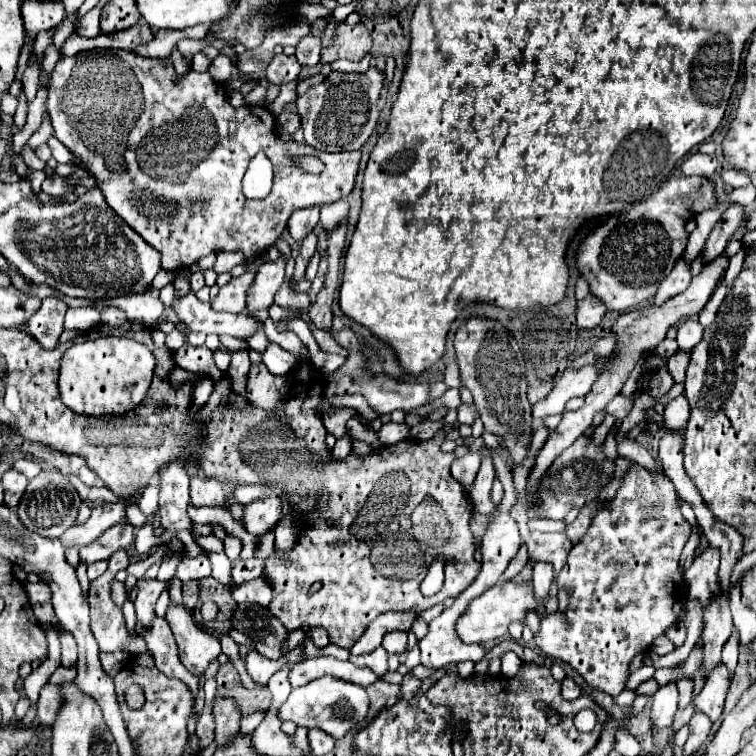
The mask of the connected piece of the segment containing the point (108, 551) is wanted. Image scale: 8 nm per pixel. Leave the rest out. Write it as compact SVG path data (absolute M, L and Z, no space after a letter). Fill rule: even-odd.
M120 521L118 525L110 527L94 545L86 545L86 549L80 549L80 561L94 563L98 559L108 559L118 549L128 549L134 541L132 525L126 521Z

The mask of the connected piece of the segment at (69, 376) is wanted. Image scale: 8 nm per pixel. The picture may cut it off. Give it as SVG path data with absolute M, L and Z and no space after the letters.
M98 337L72 345L61 359L59 391L72 411L86 415L126 413L146 397L156 359L150 349L126 337Z

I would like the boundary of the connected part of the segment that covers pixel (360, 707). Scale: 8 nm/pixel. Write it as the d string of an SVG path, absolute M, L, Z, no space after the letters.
M320 677L310 681L304 687L292 689L288 701L280 707L278 719L280 721L294 721L306 729L322 729L324 733L340 739L346 731L354 725L360 725L368 713L368 695L366 689L360 685L350 685L338 677Z

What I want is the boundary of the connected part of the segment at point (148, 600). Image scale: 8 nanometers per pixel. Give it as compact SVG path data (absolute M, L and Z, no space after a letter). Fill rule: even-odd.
M138 579L136 581L136 595L134 595L134 609L138 615L138 623L142 625L150 625L150 621L154 621L156 613L154 613L154 603L160 597L160 593L166 589L164 581L158 579Z

